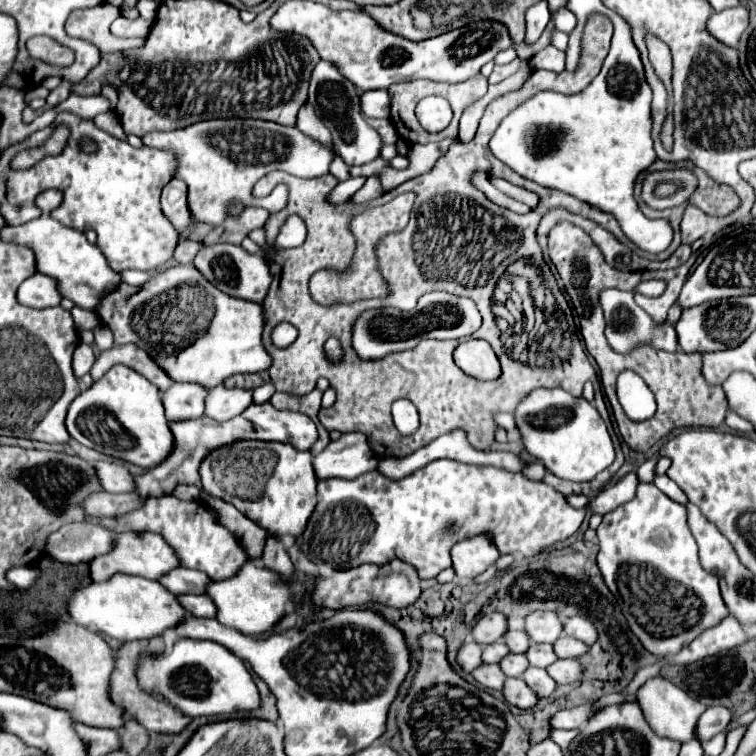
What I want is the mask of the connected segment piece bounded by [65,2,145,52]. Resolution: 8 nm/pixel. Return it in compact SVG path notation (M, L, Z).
M105 2L95 8L89 8L85 10L73 11L73 14L69 16L67 24L65 24L65 32L73 38L81 38L81 40L87 40L91 42L93 46L97 46L101 52L113 52L113 50L129 50L129 48L137 48L141 46L141 42L145 40L139 40L139 38L119 38L115 34L111 34L111 23L120 15L120 9Z

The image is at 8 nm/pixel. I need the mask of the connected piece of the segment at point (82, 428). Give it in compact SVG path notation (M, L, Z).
M113 366L101 380L83 390L69 406L67 422L69 434L83 446L147 470L167 460L175 448L157 386L127 366Z

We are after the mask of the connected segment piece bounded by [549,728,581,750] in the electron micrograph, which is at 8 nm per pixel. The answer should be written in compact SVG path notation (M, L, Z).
M577 728L577 730L551 730L551 732L549 732L549 738L551 738L553 742L557 742L563 750L567 750L569 744L571 744L571 740L573 740L579 732L581 732L579 728Z

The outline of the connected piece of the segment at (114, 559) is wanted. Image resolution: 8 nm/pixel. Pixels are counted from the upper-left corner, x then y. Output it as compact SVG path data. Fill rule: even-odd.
M123 532L123 534L115 534L115 542L113 542L113 550L101 556L95 556L89 562L89 574L93 582L103 582L105 578L109 578L115 572L123 572L123 574L135 574L135 576L143 576L149 580L157 580L161 574L169 572L171 568L177 568L177 556L173 554L173 550L167 546L167 542L153 532L145 532L145 534L137 534L137 532Z

